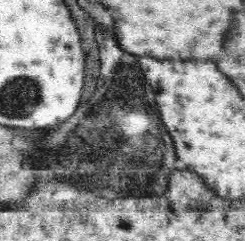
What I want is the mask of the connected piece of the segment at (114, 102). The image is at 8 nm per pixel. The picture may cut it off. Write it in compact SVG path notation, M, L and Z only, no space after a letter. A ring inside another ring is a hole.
M97 27L95 40L100 56L103 89L97 89L93 99L78 106L72 117L60 126L56 126L50 132L39 131L45 133L45 137L39 137L39 143L31 143L23 157L27 159L27 163L35 161L43 175L51 173L57 181L79 185L81 189L105 199L151 198L162 195L169 190L169 175L177 171L177 150L173 137L166 131L165 123L158 114L154 91L142 77L142 72L138 68L138 57L123 51L111 33L101 31Z

